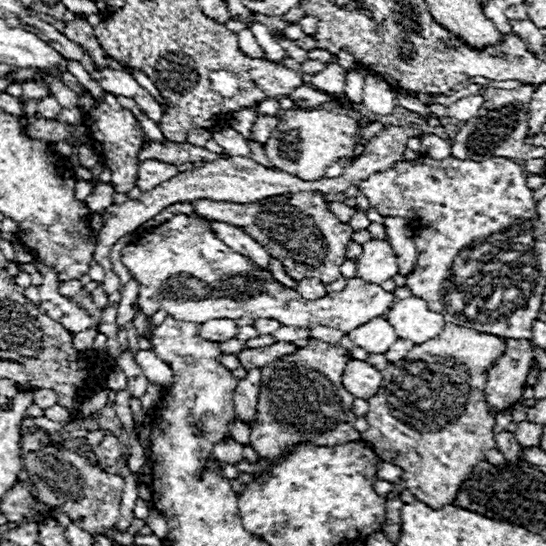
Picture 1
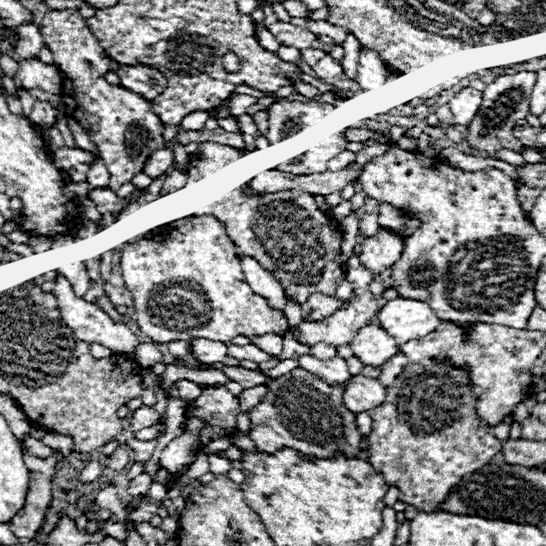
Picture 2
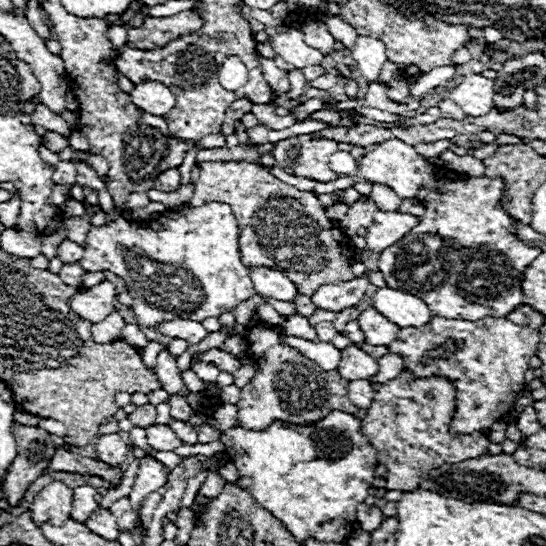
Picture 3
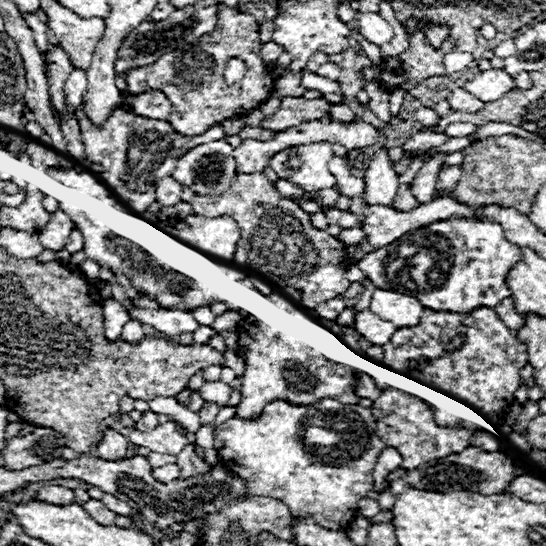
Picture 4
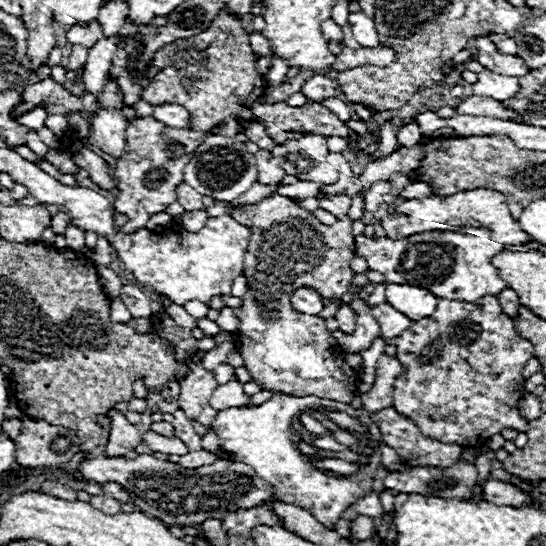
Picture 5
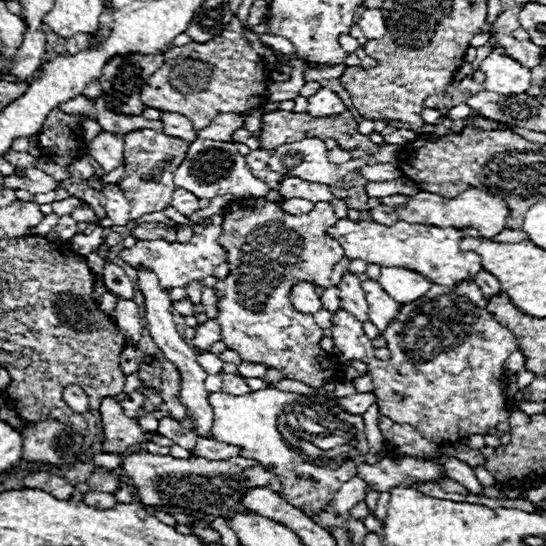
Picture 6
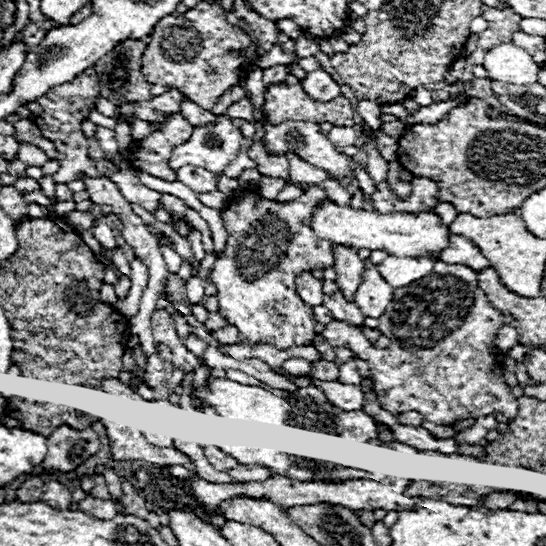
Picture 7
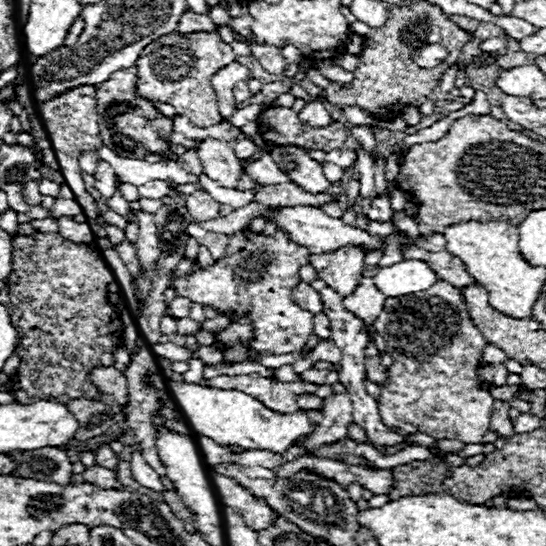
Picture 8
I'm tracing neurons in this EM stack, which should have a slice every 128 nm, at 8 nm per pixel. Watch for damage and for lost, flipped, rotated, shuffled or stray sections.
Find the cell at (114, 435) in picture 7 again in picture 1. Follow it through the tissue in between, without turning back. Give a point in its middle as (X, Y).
(110, 451)

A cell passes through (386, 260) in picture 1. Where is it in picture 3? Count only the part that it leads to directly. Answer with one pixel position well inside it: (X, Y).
(388, 228)

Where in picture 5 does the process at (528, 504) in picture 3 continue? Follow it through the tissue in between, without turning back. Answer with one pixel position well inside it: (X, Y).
(505, 495)

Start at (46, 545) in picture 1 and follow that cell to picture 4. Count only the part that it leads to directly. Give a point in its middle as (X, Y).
(52, 494)

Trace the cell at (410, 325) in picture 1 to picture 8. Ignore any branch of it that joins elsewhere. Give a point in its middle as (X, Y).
(407, 277)

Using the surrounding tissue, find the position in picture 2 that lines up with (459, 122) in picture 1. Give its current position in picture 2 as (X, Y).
(455, 123)

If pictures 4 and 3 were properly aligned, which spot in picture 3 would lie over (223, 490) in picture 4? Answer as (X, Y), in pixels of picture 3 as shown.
(224, 485)

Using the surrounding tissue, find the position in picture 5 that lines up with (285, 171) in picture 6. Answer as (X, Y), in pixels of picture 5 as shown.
(298, 174)

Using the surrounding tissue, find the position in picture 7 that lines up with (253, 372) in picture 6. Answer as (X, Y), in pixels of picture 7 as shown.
(250, 359)

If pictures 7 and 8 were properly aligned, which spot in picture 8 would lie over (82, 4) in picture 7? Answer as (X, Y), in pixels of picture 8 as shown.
(69, 30)

